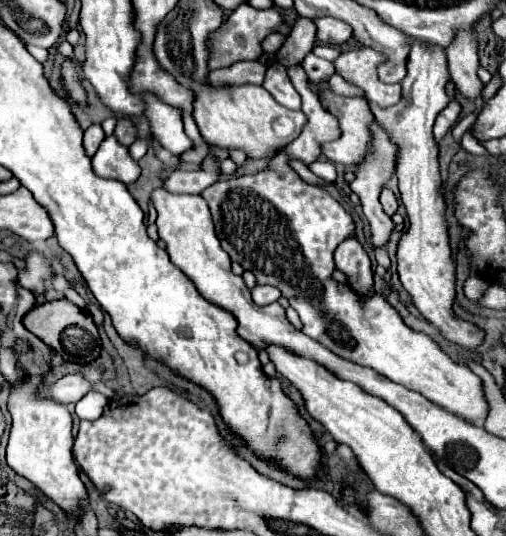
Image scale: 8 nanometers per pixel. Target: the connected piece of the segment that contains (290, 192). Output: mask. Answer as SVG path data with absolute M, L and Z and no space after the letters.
M295 64L287 74L303 98L307 124L283 152L275 154L267 166L253 176L239 176L227 182L215 182L201 196L207 200L223 250L233 262L251 270L257 284L271 284L291 302L303 322L301 332L321 342L341 358L369 366L389 380L419 392L447 412L465 422L485 420L489 404L483 394L483 382L467 366L453 362L429 336L405 326L401 316L379 294L361 304L361 298L347 286L331 278L336 269L334 251L343 238L353 236L355 222L351 214L323 188L305 184L289 166L289 160L301 160L307 166L321 156L325 142L341 136L339 122L329 114L319 98L309 90L305 70Z

